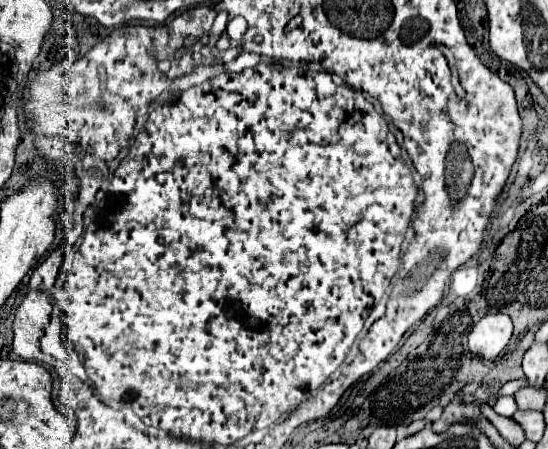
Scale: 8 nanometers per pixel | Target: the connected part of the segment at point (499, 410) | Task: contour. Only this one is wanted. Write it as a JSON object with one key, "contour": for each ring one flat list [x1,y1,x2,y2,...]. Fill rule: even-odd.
{"contour":[[499,397,497,403,493,405,493,411,497,415,503,415,503,417,511,417,515,411,517,411,517,403,513,397]]}

